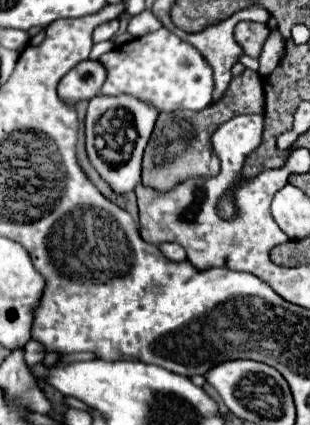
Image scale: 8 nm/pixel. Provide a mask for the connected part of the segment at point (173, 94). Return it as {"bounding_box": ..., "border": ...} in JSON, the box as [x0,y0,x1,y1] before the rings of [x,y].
{"bounding_box":[99,28,213,112],"border":[[[159,28],[149,36],[141,36],[123,46],[117,46],[103,54],[99,62],[107,70],[107,80],[101,88],[101,94],[105,96],[137,96],[137,100],[153,104],[153,108],[159,112],[203,110],[211,104],[213,72],[209,64],[189,42],[183,42],[167,28]]]}

